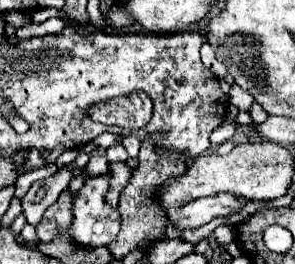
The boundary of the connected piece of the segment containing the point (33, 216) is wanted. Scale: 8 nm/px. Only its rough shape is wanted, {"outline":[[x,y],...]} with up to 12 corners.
{"outline":[[71,171],[35,181],[21,199],[27,223],[37,225],[45,209],[69,185]]}

